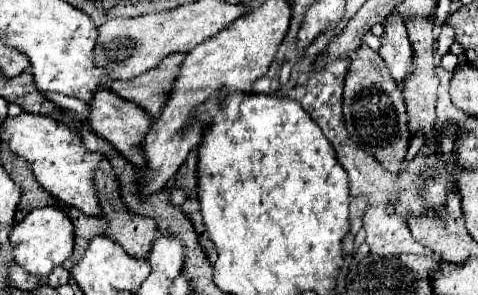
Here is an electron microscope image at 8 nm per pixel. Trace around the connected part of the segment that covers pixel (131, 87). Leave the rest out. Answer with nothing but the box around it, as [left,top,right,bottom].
[108,54,184,118]

